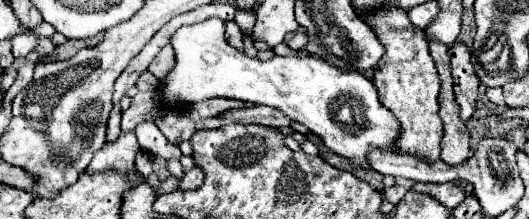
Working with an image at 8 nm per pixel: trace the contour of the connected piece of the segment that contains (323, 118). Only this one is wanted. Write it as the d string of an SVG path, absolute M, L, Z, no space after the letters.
M208 18L200 24L192 26L182 26L174 36L172 36L172 46L176 52L176 66L174 70L160 80L160 96L170 102L170 104L194 104L200 100L208 98L232 98L232 100L242 100L250 104L264 104L280 110L286 118L300 122L306 126L312 134L322 138L328 150L332 150L338 156L344 156L350 160L352 166L362 168L362 170L374 170L368 162L368 154L372 150L386 150L392 152L396 148L396 138L400 134L400 124L384 108L376 96L374 84L364 78L360 72L352 70L340 70L330 66L328 62L314 58L314 56L274 56L266 62L258 58L248 58L244 52L232 50L232 46L226 44L224 40L224 20L220 18Z

